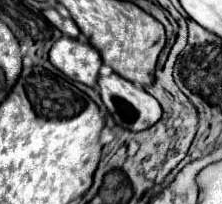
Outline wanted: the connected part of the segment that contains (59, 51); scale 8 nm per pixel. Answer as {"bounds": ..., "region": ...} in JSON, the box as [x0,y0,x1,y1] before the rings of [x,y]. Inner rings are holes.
{"bounds":[49,36,101,86],"region":[[[63,36],[57,40],[49,52],[51,64],[61,70],[71,80],[85,86],[97,86],[97,72],[101,66],[101,56],[91,44],[83,44],[75,38]]]}

